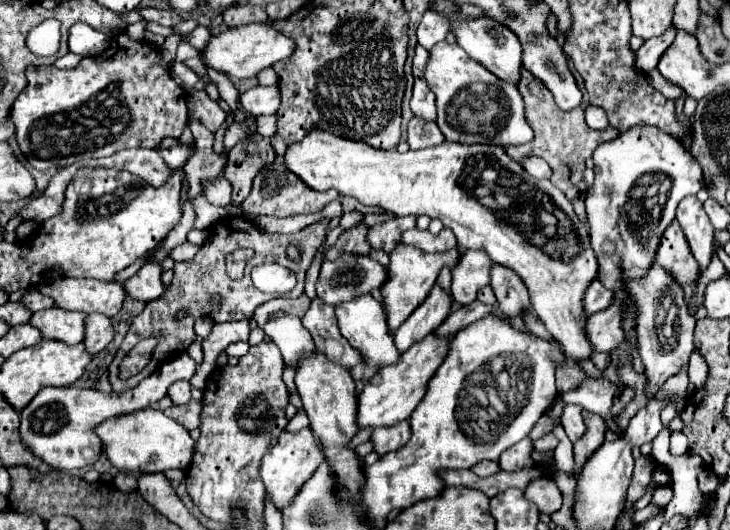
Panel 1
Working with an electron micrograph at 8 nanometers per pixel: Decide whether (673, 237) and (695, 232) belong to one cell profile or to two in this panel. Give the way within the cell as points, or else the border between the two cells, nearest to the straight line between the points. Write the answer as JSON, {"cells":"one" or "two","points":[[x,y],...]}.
{"cells":"two","points":[[675,219],[680,223],[680,226],[684,231],[690,250],[692,251],[692,254],[694,255],[696,262],[698,263],[699,273],[701,273]]}

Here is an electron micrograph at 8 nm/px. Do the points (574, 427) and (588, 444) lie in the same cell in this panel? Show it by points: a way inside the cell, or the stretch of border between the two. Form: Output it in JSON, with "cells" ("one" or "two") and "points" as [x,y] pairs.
{"cells":"two","points":[[573,443],[578,441],[587,430],[585,420],[583,419],[583,409]]}

